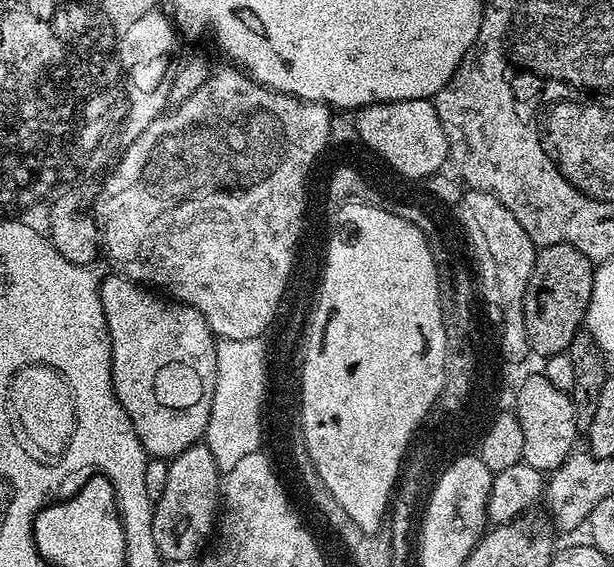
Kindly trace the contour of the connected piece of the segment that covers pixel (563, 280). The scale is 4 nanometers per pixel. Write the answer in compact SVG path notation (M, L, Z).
M555 243L549 247L539 248L536 252L536 264L530 273L530 281L524 294L524 320L526 321L526 337L528 346L540 357L562 355L574 341L576 334L582 331L587 317L587 307L591 301L591 289L594 287L595 270L592 260L586 257L574 245Z

